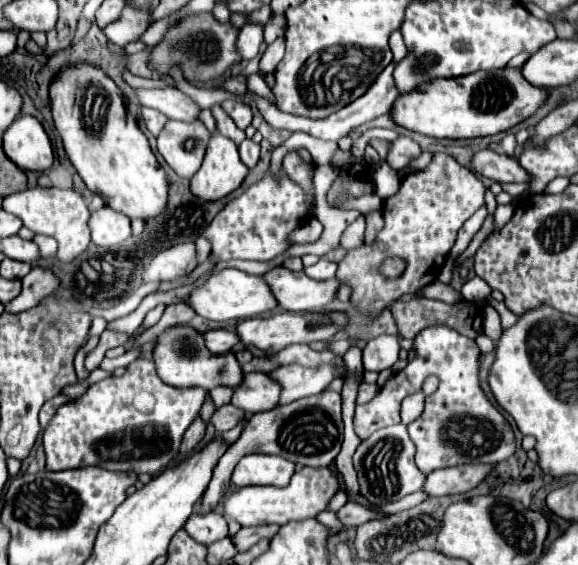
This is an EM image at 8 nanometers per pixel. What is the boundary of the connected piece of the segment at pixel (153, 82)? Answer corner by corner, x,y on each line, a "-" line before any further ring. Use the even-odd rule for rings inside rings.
123,71
123,81
129,87
165,87
167,85
167,81
163,79
143,79
143,77
133,75
131,71

